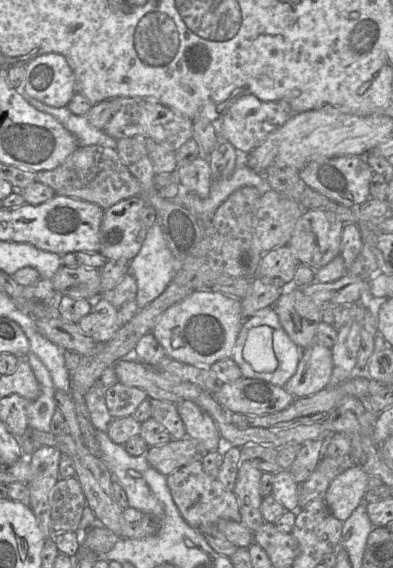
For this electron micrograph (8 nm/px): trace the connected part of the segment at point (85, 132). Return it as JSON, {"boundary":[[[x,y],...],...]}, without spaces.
{"boundary":[[[25,93],[24,98],[37,110],[56,118],[74,136],[78,146],[100,145],[116,149],[116,139],[108,136],[102,129],[90,125],[86,117],[73,114],[67,106],[52,107]]]}

